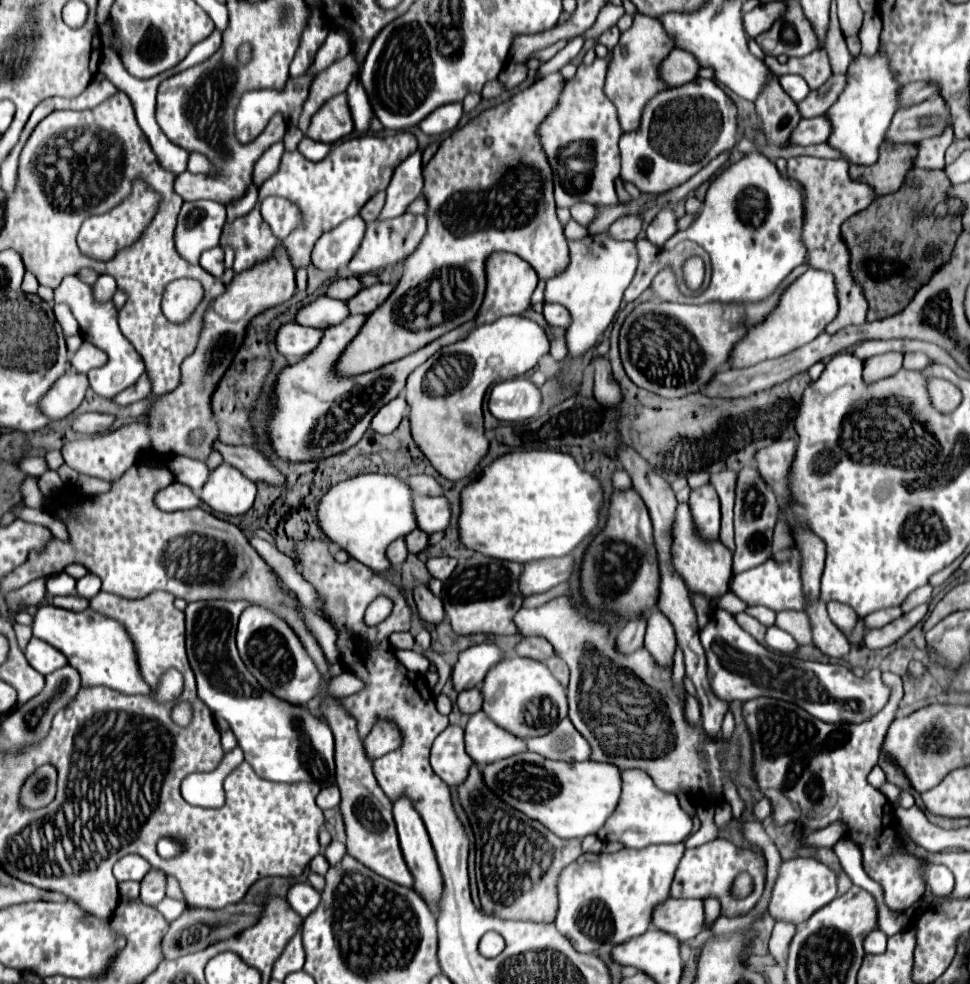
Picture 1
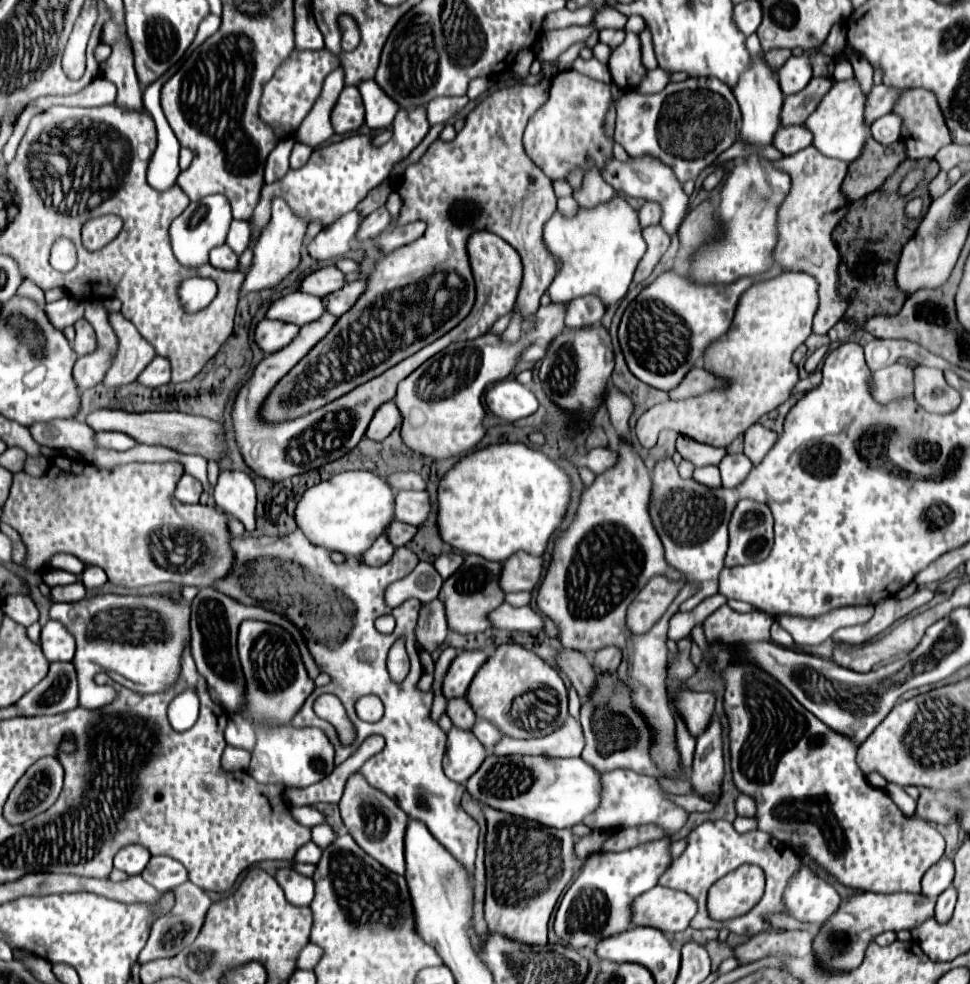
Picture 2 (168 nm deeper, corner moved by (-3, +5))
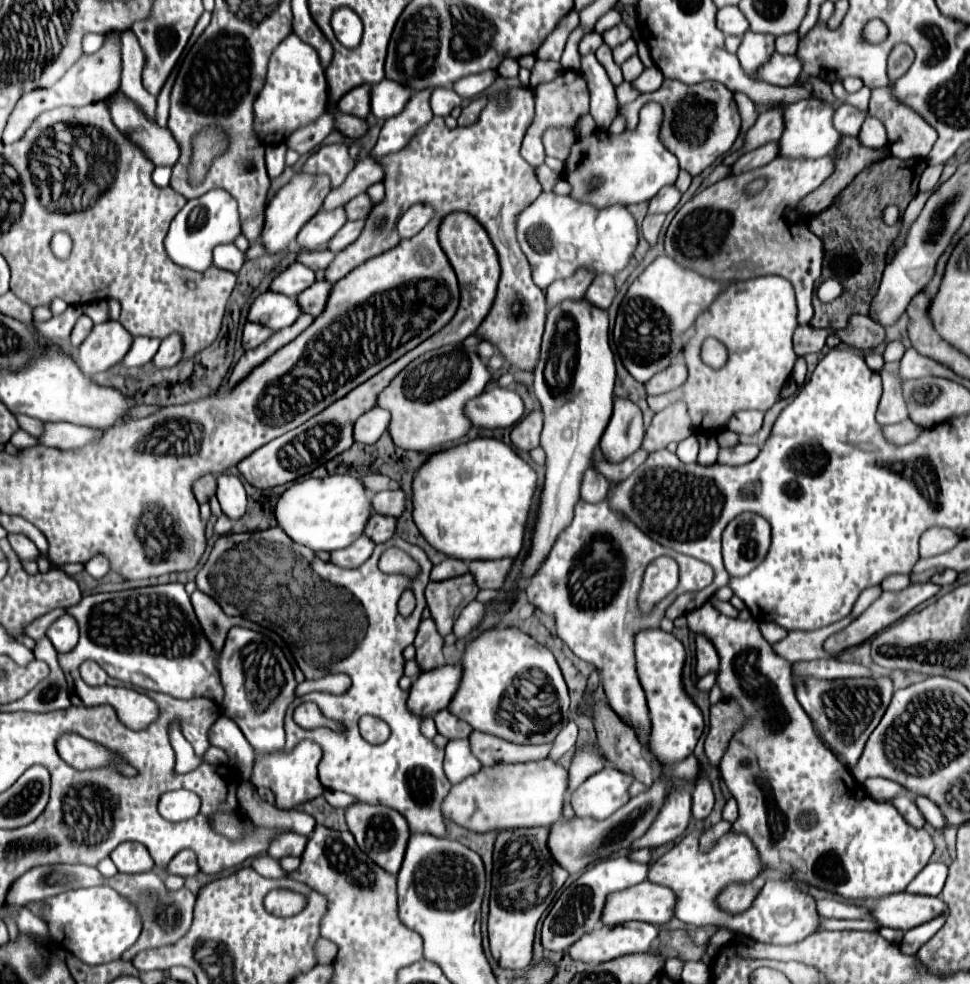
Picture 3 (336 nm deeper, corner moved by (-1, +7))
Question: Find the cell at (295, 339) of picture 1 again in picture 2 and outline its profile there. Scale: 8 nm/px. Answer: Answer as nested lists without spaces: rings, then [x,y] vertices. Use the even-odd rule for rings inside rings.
[[[263,319],[257,325],[255,341],[265,353],[275,353],[275,351],[287,347],[287,343],[291,343],[297,337],[299,329],[301,329],[299,325],[291,325],[291,323],[285,323],[285,321]]]

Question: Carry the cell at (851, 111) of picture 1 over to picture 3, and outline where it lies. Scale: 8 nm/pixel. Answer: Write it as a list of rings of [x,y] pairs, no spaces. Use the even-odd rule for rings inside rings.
[[[801,99],[783,109],[783,135],[779,139],[779,157],[785,159],[819,159],[831,155],[841,135],[831,123],[833,107],[821,99]]]

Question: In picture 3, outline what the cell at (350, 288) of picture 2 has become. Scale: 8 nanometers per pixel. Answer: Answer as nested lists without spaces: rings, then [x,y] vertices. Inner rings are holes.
[[[315,281],[315,285],[311,285],[309,289],[305,289],[305,293],[297,295],[297,303],[301,305],[301,311],[317,317],[325,309],[329,291],[331,291],[331,283],[327,283],[327,281]]]

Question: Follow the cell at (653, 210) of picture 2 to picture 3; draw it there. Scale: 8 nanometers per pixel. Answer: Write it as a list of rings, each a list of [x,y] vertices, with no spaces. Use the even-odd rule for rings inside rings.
[[[667,185],[649,201],[649,213],[669,213],[681,199],[681,191],[675,185]]]

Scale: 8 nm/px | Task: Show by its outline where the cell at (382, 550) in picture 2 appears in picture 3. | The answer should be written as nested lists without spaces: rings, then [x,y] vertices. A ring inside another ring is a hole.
[[[361,535],[357,541],[353,541],[353,545],[333,551],[329,561],[333,561],[339,567],[359,567],[361,563],[365,563],[371,557],[373,547],[375,547],[375,543],[369,541],[369,537]]]

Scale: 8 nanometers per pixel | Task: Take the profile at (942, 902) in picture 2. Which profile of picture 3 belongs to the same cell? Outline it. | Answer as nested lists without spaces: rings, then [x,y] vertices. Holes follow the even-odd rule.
[[[941,915],[941,917],[935,917],[933,921],[929,921],[929,923],[923,923],[923,925],[919,925],[919,927],[915,927],[915,929],[909,929],[907,933],[905,933],[905,937],[903,937],[903,941],[901,941],[901,945],[899,945],[899,949],[901,949],[901,953],[909,953],[909,955],[915,955],[917,951],[919,951],[919,947],[923,945],[923,943],[927,943],[941,927],[943,927],[943,923],[945,923],[945,915]]]

